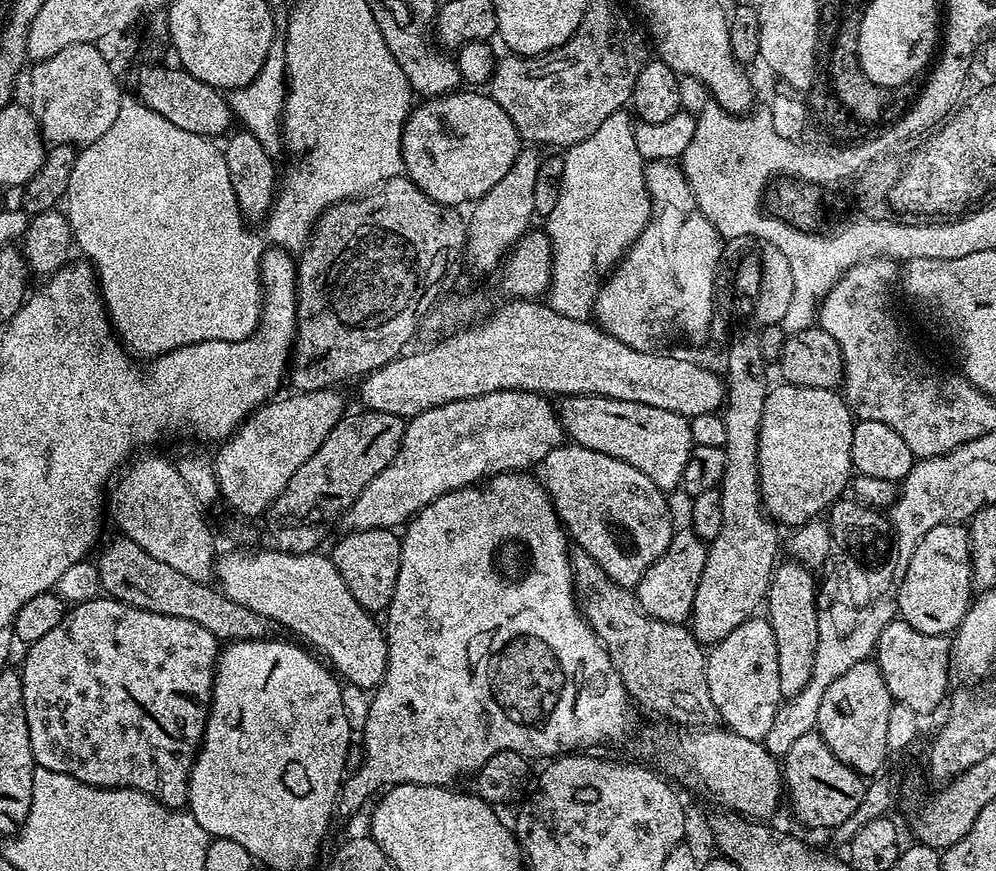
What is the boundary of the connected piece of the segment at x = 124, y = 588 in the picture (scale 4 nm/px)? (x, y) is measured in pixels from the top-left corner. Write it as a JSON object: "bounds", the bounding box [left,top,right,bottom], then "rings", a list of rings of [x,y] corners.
{"bounds":[94,535,278,642],"rings":[[[117,535],[117,540],[112,540],[104,549],[99,549],[100,557],[95,557],[94,563],[100,575],[100,587],[111,599],[121,600],[123,604],[129,604],[142,610],[150,610],[154,614],[166,614],[174,618],[190,618],[190,622],[198,622],[198,626],[206,626],[210,634],[214,634],[221,642],[233,640],[267,640],[277,631],[278,625],[266,614],[258,614],[255,610],[246,610],[246,606],[238,606],[230,598],[226,598],[219,587],[211,583],[186,578],[179,570],[166,566],[166,562],[158,562],[158,558],[150,558],[138,542],[128,539],[127,536]]]}

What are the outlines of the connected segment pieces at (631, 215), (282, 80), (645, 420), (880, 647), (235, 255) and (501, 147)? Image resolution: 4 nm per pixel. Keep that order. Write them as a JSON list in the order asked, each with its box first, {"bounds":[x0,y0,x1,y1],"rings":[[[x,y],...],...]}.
[{"bounds":[546,110,652,320],"rings":[[[624,110],[610,114],[590,138],[572,145],[562,157],[564,169],[557,206],[546,217],[548,240],[552,243],[552,283],[548,286],[546,302],[566,318],[586,320],[593,311],[601,284],[648,224],[652,203],[644,177],[646,162],[638,154],[638,146],[634,146],[633,117]]]},{"bounds":[225,36,287,161],"rings":[[[277,36],[270,44],[269,53],[255,78],[246,87],[232,88],[225,93],[227,104],[230,106],[233,117],[247,132],[253,133],[266,154],[274,161],[281,161],[284,156],[285,144],[280,131],[283,119],[284,100],[287,96],[287,72],[285,70],[285,42],[283,37]]]},{"bounds":[558,396,694,494],"rings":[[[565,396],[559,401],[558,415],[571,443],[630,462],[634,470],[642,470],[642,474],[646,474],[646,478],[650,478],[650,482],[654,482],[654,486],[661,488],[665,494],[671,493],[671,488],[680,488],[686,458],[690,458],[694,447],[689,417],[679,416],[670,410],[658,410],[658,406],[608,400],[604,396]]]},{"bounds":[874,618,952,718],"rings":[[[899,618],[890,621],[886,630],[882,630],[882,634],[878,638],[874,659],[876,665],[882,670],[882,678],[890,690],[893,701],[910,706],[910,709],[914,710],[920,718],[926,717],[927,712],[934,711],[940,703],[943,705],[950,692],[948,676],[950,677],[952,672],[951,648],[952,640],[948,636],[922,634],[918,630],[914,630],[914,626],[910,626],[905,620]]]},{"bounds":[66,99,265,358],"rings":[[[121,99],[118,118],[114,118],[114,126],[98,138],[98,142],[81,147],[76,161],[70,170],[70,178],[66,193],[66,215],[72,227],[72,238],[77,249],[84,251],[83,259],[91,264],[100,286],[100,294],[104,297],[106,311],[118,333],[119,339],[133,353],[141,352],[144,358],[164,356],[168,352],[178,350],[182,346],[201,344],[202,342],[238,342],[256,333],[260,324],[260,311],[264,305],[264,294],[260,287],[260,256],[265,245],[254,233],[248,232],[249,225],[238,206],[238,198],[230,186],[230,170],[226,170],[226,158],[221,145],[207,136],[195,136],[190,130],[178,130],[174,122],[166,122],[162,114],[156,114],[139,99]]]},{"bounds":[402,90,522,205],"rings":[[[455,90],[417,103],[402,134],[404,172],[434,202],[471,205],[491,190],[514,166],[522,141],[514,122],[480,90]]]}]

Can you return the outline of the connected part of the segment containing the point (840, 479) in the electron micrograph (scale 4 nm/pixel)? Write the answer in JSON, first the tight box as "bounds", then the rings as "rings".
{"bounds":[758,382,854,526],"rings":[[[780,382],[777,388],[774,388],[774,386],[768,388],[768,397],[764,399],[764,405],[762,406],[762,422],[760,423],[760,433],[758,434],[758,474],[760,475],[760,503],[765,513],[777,525],[792,524],[791,526],[799,526],[807,524],[808,521],[817,519],[821,514],[827,513],[828,507],[835,504],[837,500],[845,495],[854,475],[852,455],[850,454],[853,423],[852,411],[848,409],[848,404],[844,401],[843,395],[839,391],[831,388],[798,386],[787,382]]]}

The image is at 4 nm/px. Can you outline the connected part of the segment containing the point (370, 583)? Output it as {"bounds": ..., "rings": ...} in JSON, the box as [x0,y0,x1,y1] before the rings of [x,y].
{"bounds":[330,529,400,614],"rings":[[[393,529],[348,532],[337,542],[336,549],[330,552],[330,559],[336,564],[338,574],[342,574],[350,594],[354,594],[366,611],[380,614],[387,609],[398,582],[400,565],[400,536]]]}

